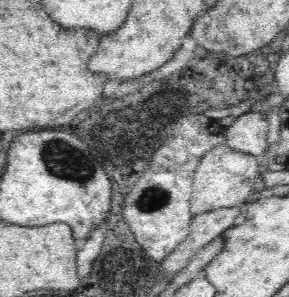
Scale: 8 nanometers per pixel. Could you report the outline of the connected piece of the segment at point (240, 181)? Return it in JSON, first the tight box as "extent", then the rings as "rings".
{"extent":[190,142,259,214],"rings":[[[226,142],[213,146],[196,167],[190,206],[192,214],[236,205],[245,206],[253,198],[250,192],[253,191],[254,178],[259,176],[258,166],[258,160],[252,154],[237,152]]]}

